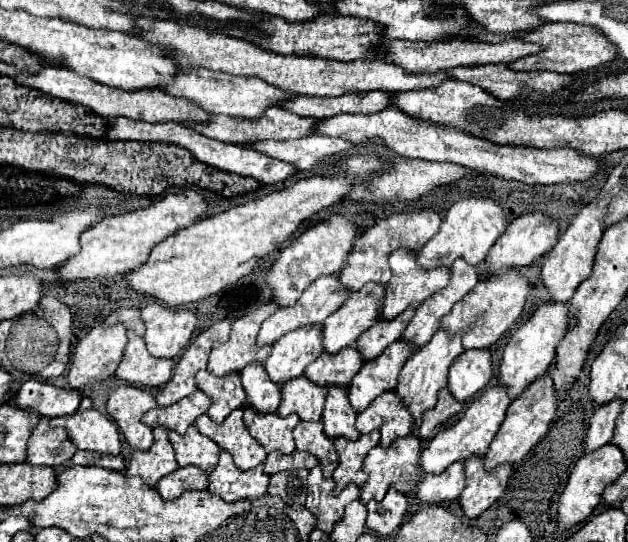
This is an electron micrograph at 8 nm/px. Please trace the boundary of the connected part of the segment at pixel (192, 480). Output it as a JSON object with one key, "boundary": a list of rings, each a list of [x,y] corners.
{"boundary":[[[193,466],[177,468],[175,472],[161,478],[161,482],[157,484],[157,492],[165,500],[173,500],[187,490],[207,490],[207,474],[201,474],[201,470]]]}

